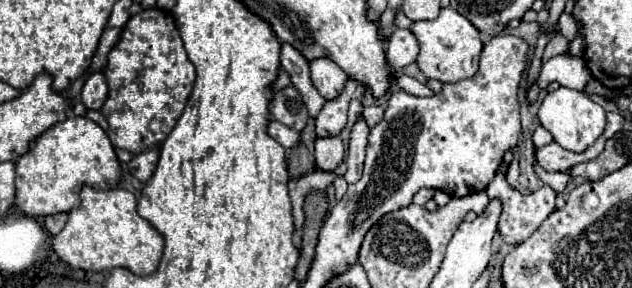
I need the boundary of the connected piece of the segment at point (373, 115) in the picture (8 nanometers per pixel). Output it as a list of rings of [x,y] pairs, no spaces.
[[[367,106],[367,108],[363,108],[363,116],[365,116],[367,124],[373,128],[375,124],[381,122],[381,118],[383,118],[383,108],[381,108],[381,106]]]

